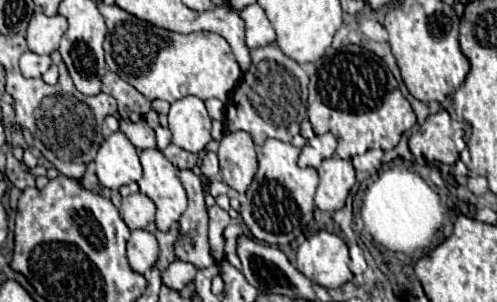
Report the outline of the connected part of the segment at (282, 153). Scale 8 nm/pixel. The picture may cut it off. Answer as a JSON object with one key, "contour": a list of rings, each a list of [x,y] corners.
{"contour":[[[269,140],[265,142],[259,152],[259,170],[247,188],[245,196],[241,198],[239,212],[243,216],[245,226],[251,230],[253,238],[267,242],[267,244],[277,244],[277,246],[287,246],[295,240],[301,242],[305,240],[305,226],[313,218],[313,196],[319,184],[319,176],[315,168],[299,168],[297,158],[299,158],[299,148],[295,148],[289,142],[281,140]]]}

